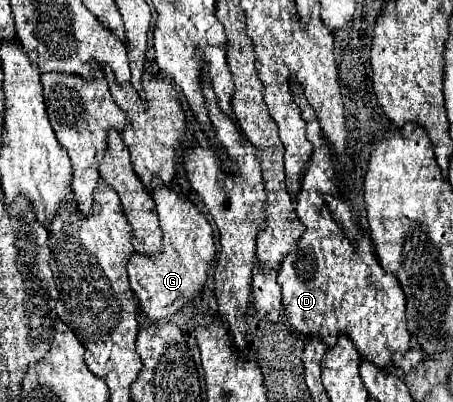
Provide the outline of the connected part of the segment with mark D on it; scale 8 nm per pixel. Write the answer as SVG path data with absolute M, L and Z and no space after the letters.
M295 82L293 96L307 122L307 140L313 144L313 156L309 168L305 170L301 192L297 196L299 202L295 206L295 212L307 230L297 242L297 252L283 260L277 276L277 282L283 288L285 316L297 332L319 338L329 348L337 344L341 334L347 334L363 360L373 362L377 368L389 368L397 352L403 354L409 350L411 336L407 332L403 290L397 278L379 266L367 234L359 234L357 246L351 246L351 240L345 238L345 232L333 220L323 200L323 194L337 192L329 144L327 152L321 152L319 120L313 116L314 111L301 86Z

